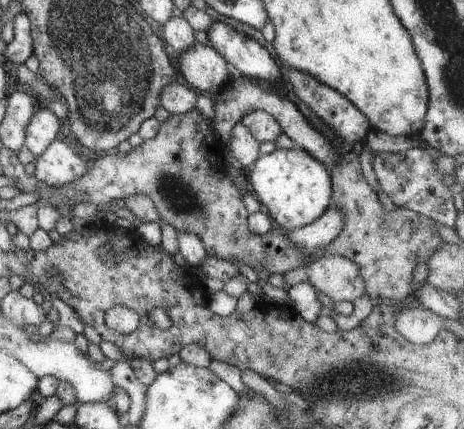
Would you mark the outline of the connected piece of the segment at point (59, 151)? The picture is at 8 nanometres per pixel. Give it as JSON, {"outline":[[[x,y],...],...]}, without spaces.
{"outline":[[[56,139],[40,157],[35,157],[34,176],[46,185],[60,187],[82,177],[88,162],[91,160],[84,158],[77,146],[68,146],[64,141]]]}

